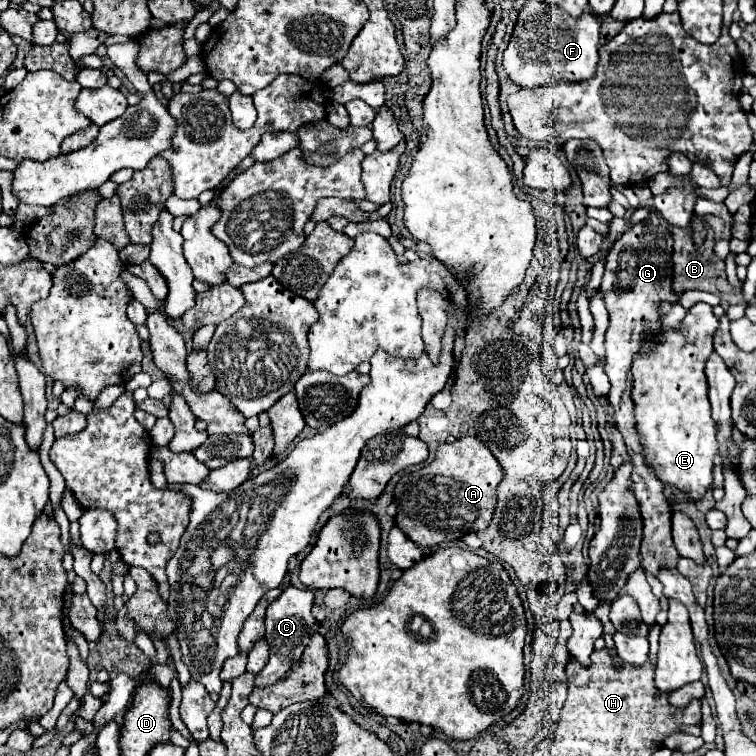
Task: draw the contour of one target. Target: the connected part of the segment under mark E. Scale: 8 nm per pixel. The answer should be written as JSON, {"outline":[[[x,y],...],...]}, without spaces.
{"outline":[[[696,304],[688,310],[678,332],[662,330],[660,338],[652,342],[654,348],[648,356],[638,356],[632,364],[634,426],[644,462],[664,486],[688,494],[690,502],[702,500],[712,486],[712,460],[718,454],[716,422],[710,416],[704,374],[706,360],[712,354],[716,326],[718,318],[712,314],[712,306]]]}

